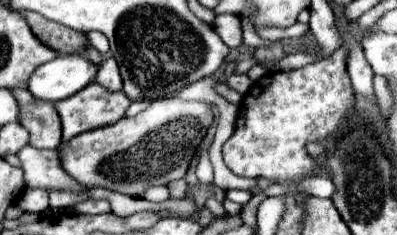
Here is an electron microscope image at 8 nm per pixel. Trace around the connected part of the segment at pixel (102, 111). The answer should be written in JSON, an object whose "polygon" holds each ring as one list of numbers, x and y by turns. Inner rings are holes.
{"polygon":[[100,83,84,87,84,91,72,95,72,99,54,103,62,121,62,141,66,143,78,133,116,123,126,115,130,103,132,101,126,99,122,91,108,91,106,87,100,87]]}

